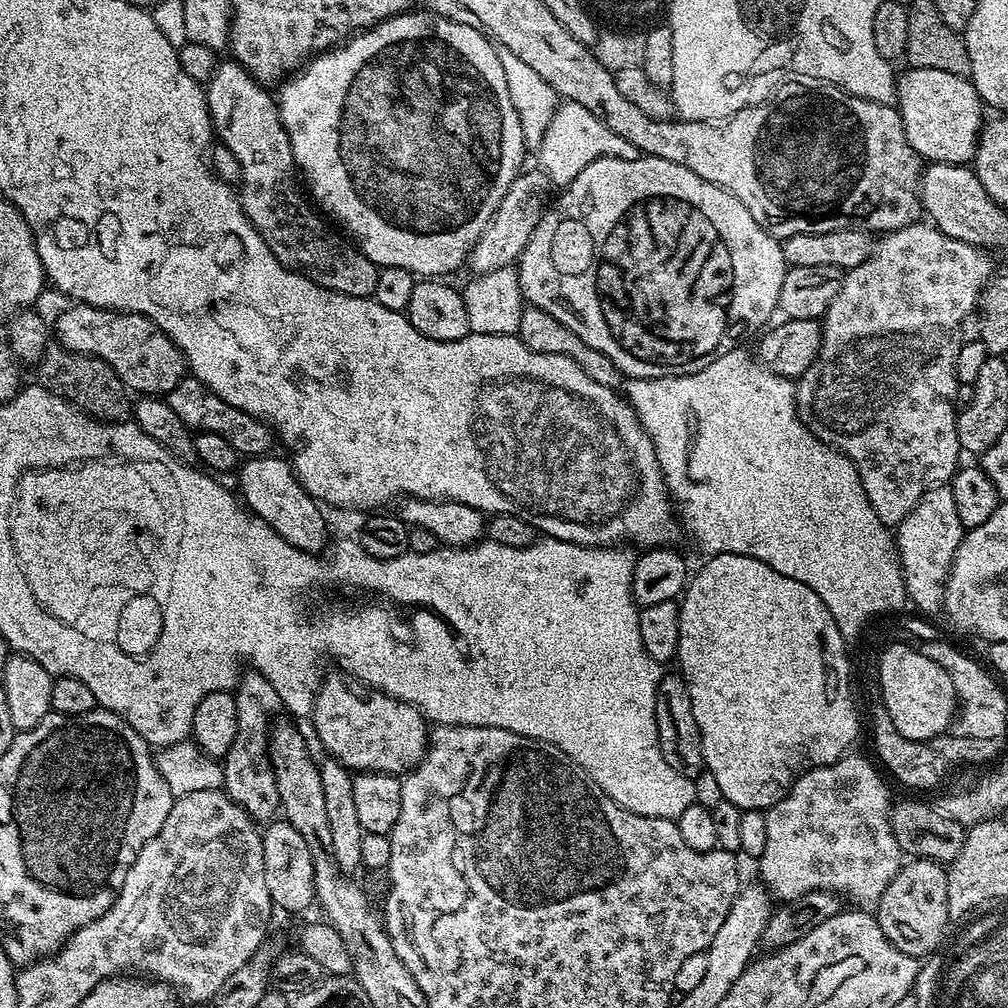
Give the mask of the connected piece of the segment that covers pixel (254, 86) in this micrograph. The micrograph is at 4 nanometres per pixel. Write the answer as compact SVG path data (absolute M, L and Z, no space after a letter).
M227 58L217 63L211 78L206 81L204 93L215 139L230 150L234 150L238 164L241 166L238 195L246 218L255 226L258 234L262 234L266 246L270 246L274 258L278 258L278 262L282 262L284 268L290 269L291 272L301 272L306 278L318 282L318 286L326 286L335 292L351 296L375 297L380 268L374 262L370 262L370 258L366 258L366 254L362 254L359 248L349 243L339 231L331 232L320 221L321 213L306 199L301 181L298 179L294 150L290 146L290 138L280 117L280 109L273 93L271 96L267 90L269 89L258 82L239 61Z

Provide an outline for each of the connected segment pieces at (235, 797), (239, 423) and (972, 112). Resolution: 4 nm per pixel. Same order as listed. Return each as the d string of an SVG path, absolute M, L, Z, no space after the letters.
M248 670L241 675L234 695L238 706L238 731L234 734L234 746L230 746L230 750L222 758L223 791L238 806L242 806L242 810L246 810L246 814L253 820L268 822L281 811L278 782L274 780L274 770L268 753L268 734L282 712L278 690L274 690L274 686L266 682L261 672Z
M186 378L178 382L178 386L174 386L174 390L168 392L166 399L170 410L174 410L174 414L178 414L178 418L182 418L182 422L186 422L188 428L196 432L222 434L241 457L266 456L273 451L274 433L263 420L246 414L246 410L238 410L238 406L230 406L230 402L224 402L201 380Z
M909 67L908 72L899 73L896 81L895 103L902 118L902 126L906 130L906 138L910 146L925 161L938 164L967 165L976 155L976 143L980 141L980 130L986 123L986 105L980 99L978 90L971 79L958 74L946 74L946 70L926 70Z

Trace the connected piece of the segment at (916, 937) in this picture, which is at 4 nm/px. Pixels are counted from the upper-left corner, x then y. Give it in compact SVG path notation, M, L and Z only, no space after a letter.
M912 858L894 874L890 886L882 890L880 899L875 901L874 915L882 934L902 954L914 955L924 952L939 940L945 914L945 891L948 886L948 869L939 860Z

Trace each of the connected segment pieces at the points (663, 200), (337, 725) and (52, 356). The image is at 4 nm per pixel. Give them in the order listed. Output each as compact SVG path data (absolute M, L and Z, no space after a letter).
M643 154L637 155L634 160L603 156L590 162L590 166L586 166L586 170L582 170L582 174L578 174L578 178L574 178L574 182L570 182L559 195L556 201L553 199L550 206L545 207L534 234L530 234L530 242L526 242L522 250L518 261L520 289L531 307L546 310L546 314L558 318L558 322L574 330L574 334L578 334L586 346L594 346L598 354L606 354L606 358L610 358L610 362L614 362L614 366L625 377L637 380L694 374L710 366L710 362L719 356L732 351L747 332L759 333L773 319L771 316L777 315L782 278L789 270L788 263L784 261L781 241L758 226L758 222L750 218L750 210L746 210L746 206L742 206L734 194L698 178L694 170L686 170L686 166L678 166L678 162L670 162L666 158Z
M325 675L312 702L310 723L316 727L317 738L328 751L325 753L353 773L411 772L428 746L430 728L424 713L412 704L387 696L347 675L339 675Z
M52 342L49 343L48 351L40 359L35 372L35 379L42 387L51 390L55 396L71 400L76 407L81 408L95 420L113 422L126 420L133 411L134 400L128 387L121 382L118 374L114 374L114 370L110 370L110 366L106 362L93 356L87 356L81 352L71 352L62 345Z

